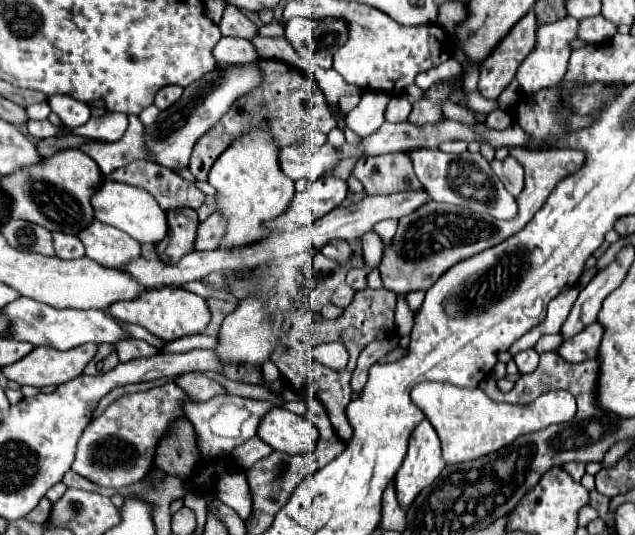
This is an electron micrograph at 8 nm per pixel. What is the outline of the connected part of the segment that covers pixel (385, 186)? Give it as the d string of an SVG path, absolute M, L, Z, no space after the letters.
M403 152L371 156L357 162L353 176L363 182L367 194L395 194L405 190L421 190L411 160Z

